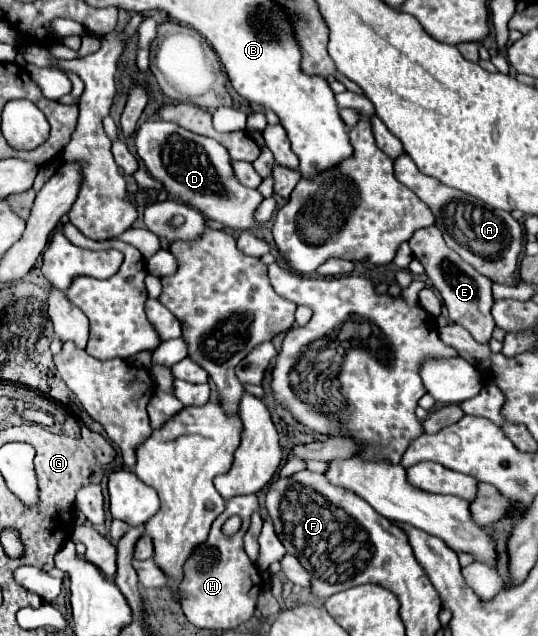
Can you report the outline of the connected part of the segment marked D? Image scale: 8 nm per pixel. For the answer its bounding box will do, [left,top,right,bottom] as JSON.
[134,120,264,230]

